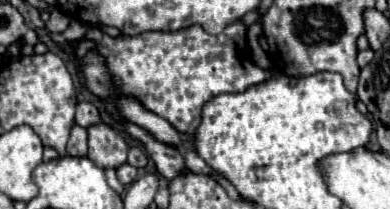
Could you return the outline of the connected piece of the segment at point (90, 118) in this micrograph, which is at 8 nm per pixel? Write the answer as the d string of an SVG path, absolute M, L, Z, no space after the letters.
M79 102L77 104L77 114L75 114L75 122L81 124L83 128L89 128L89 124L97 124L99 118L99 110L95 108L95 104L91 102Z

